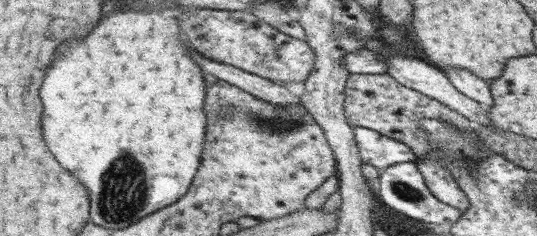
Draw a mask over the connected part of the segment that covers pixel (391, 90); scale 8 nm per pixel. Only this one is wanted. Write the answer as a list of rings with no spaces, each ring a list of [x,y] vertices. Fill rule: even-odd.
[[[388,73],[382,74],[349,74],[344,85],[344,117],[347,124],[354,127],[373,129],[382,136],[391,137],[409,145],[416,156],[429,154],[429,140],[423,126],[418,124],[422,119],[440,119],[450,123],[458,130],[472,130],[473,125],[460,113],[448,108],[440,101],[434,100],[421,92],[408,88],[395,81]]]

